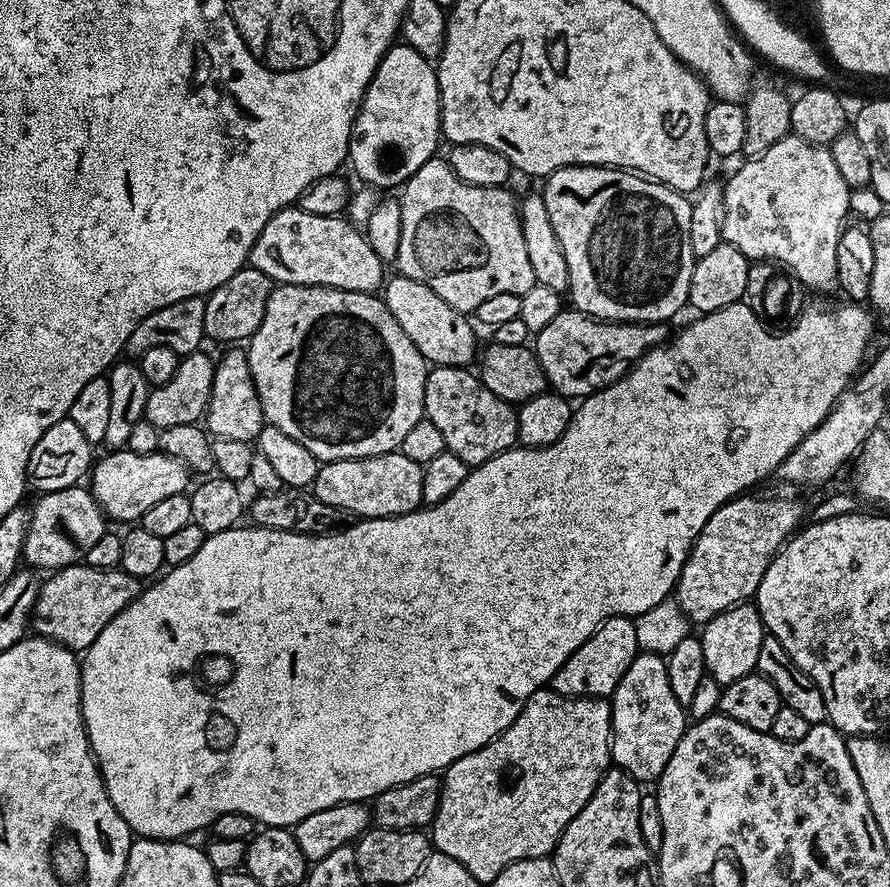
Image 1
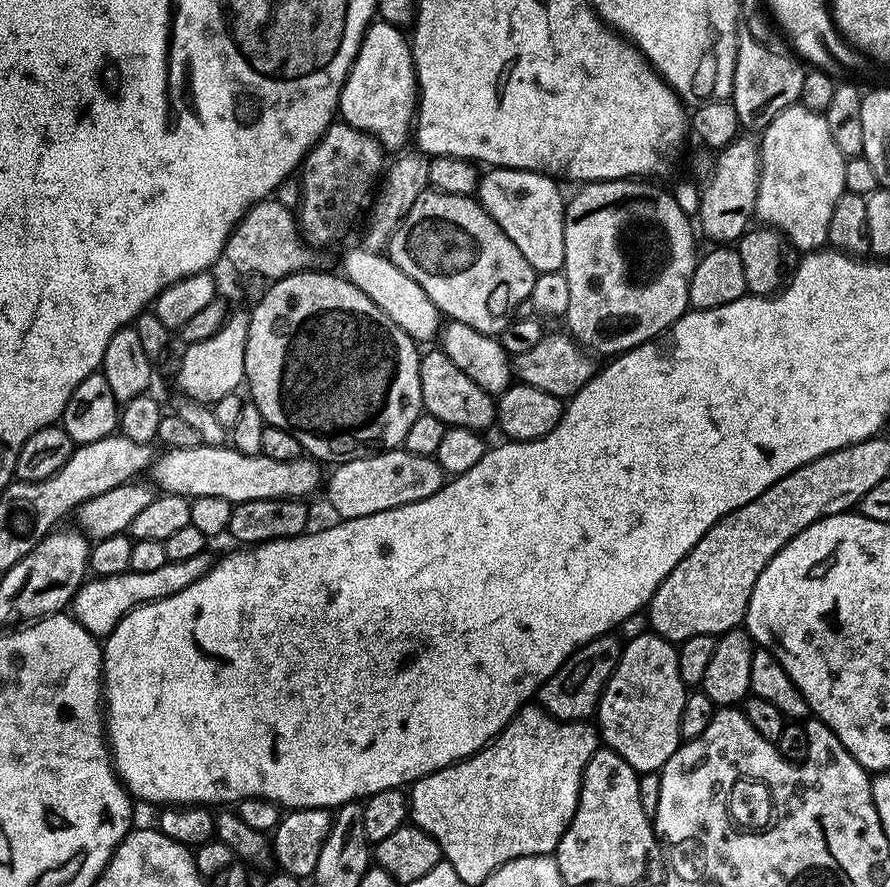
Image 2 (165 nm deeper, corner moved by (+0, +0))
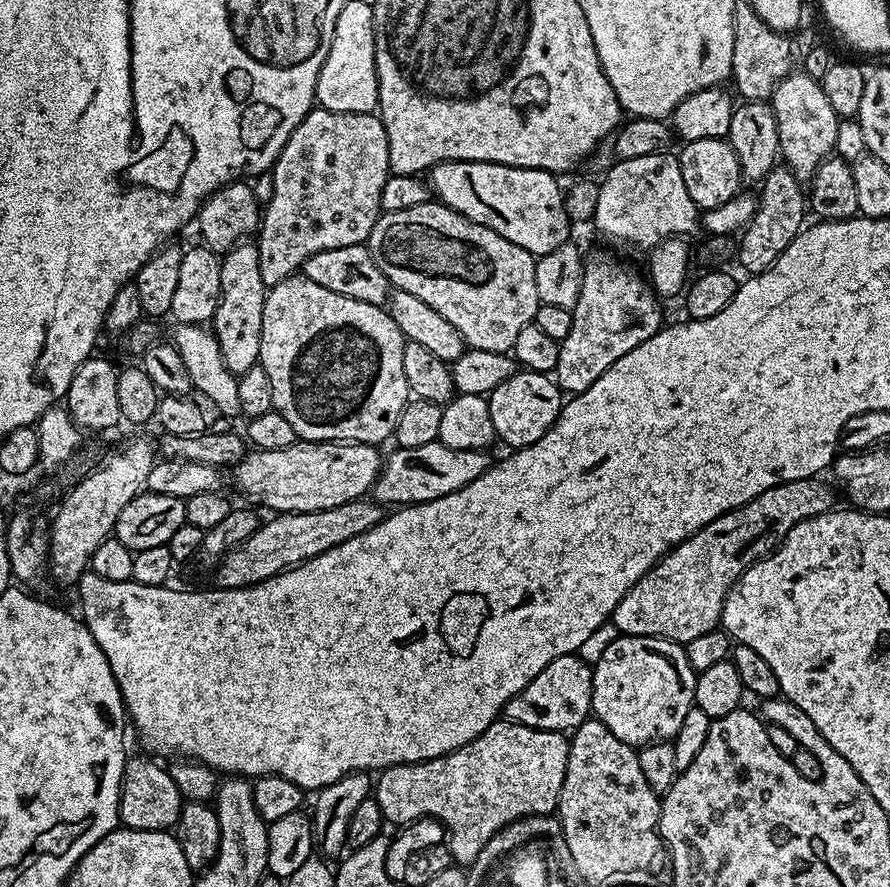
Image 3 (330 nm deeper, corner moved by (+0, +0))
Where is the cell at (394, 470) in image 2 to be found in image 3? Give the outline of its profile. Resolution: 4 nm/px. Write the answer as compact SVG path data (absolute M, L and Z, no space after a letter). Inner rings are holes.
M439 440L426 446L393 447L391 451L389 456L387 453L383 457L380 473L370 493L371 499L381 506L425 504L446 494L454 494L462 490L462 486L470 486L470 482L474 482L478 474L485 472L490 463L487 451L450 450L450 446Z

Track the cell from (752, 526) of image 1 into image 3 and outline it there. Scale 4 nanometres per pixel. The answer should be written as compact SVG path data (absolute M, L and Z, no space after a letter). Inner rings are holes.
M823 479L795 480L774 486L758 498L722 514L714 522L710 522L702 530L698 530L690 538L686 538L677 548L671 548L648 573L639 580L618 602L612 611L612 623L621 636L653 636L663 640L672 640L675 644L687 645L701 634L717 631L720 615L728 592L740 579L751 564L757 564L769 552L779 545L785 536L794 530L794 526L812 516L820 516L823 512L833 511L832 488L823 484Z

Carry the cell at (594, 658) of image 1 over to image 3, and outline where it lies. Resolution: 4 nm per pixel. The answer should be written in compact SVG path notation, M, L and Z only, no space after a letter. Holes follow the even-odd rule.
M578 654L554 658L538 678L534 678L510 702L504 704L503 719L538 730L571 733L592 712L592 669Z

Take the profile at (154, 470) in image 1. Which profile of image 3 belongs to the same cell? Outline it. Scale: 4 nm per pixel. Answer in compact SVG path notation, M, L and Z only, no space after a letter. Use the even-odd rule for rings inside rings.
M297 442L286 446L286 450L252 450L234 465L236 484L252 500L273 508L273 513L313 512L330 510L351 500L367 497L375 484L382 463L382 452L371 444L349 444L347 442Z

